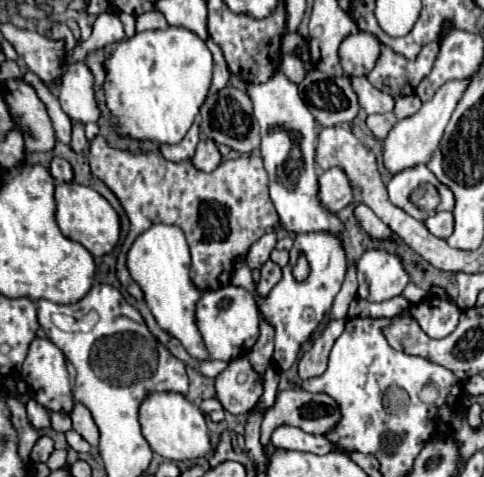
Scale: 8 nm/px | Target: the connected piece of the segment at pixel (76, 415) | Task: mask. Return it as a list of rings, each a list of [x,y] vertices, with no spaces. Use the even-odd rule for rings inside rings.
[[[75,404],[73,412],[71,412],[71,420],[73,420],[73,430],[79,432],[93,448],[97,448],[99,444],[99,430],[91,418],[91,412],[83,406],[83,404]]]

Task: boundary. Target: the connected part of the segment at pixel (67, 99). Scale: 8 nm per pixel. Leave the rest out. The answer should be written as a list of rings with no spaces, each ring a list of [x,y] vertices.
[[[75,62],[63,76],[63,86],[59,90],[59,102],[63,112],[71,120],[83,124],[97,122],[99,108],[93,90],[93,74],[83,62]]]

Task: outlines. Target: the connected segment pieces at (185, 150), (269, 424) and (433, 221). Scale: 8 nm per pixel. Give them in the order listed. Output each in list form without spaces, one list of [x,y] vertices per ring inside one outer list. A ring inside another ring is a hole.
[[[193,124],[191,130],[187,132],[187,136],[179,144],[161,146],[161,154],[163,154],[163,158],[167,158],[171,162],[183,162],[183,160],[193,158],[197,142],[199,142],[199,124]]]
[[[283,390],[277,394],[275,404],[265,412],[261,424],[261,444],[267,448],[273,430],[283,424],[297,426],[309,434],[323,434],[327,432],[327,428],[331,428],[331,424],[335,424],[335,420],[339,420],[339,408],[335,408],[335,400],[331,400],[327,394],[311,394],[305,390]]]
[[[437,212],[435,216],[427,218],[425,226],[429,228],[431,234],[435,234],[439,238],[449,238],[451,232],[453,232],[453,226],[455,226],[453,214],[451,212]]]

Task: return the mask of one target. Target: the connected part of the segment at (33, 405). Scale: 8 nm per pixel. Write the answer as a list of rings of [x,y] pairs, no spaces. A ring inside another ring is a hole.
[[[35,400],[27,402],[27,418],[29,418],[33,428],[49,428],[47,410],[41,404],[37,404]]]

